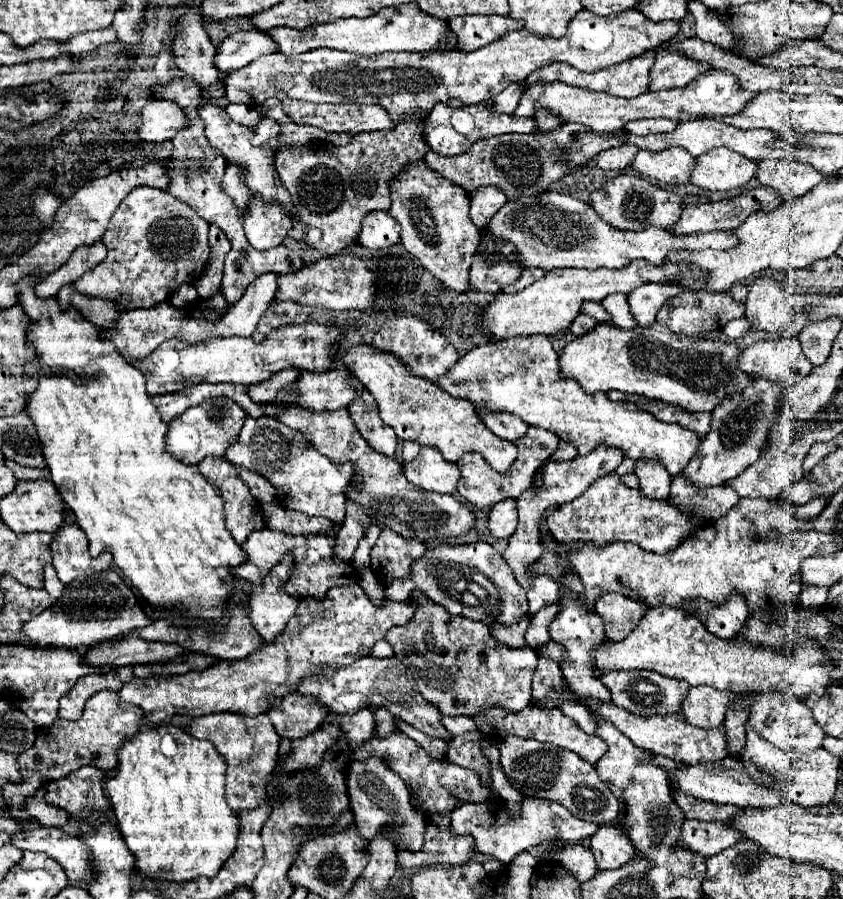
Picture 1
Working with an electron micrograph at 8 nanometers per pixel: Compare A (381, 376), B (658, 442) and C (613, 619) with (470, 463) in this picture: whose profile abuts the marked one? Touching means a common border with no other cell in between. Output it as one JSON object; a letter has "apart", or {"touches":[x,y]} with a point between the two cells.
{"A":{"touches":[488,463]},"B":{"touches":[548,430]},"C":"apart"}

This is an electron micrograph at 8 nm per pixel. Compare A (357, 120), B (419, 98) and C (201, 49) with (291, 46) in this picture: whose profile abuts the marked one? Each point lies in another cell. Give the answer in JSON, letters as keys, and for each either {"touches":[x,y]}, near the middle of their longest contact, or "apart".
{"A":"apart","B":{"touches":[386,51]},"C":"apart"}

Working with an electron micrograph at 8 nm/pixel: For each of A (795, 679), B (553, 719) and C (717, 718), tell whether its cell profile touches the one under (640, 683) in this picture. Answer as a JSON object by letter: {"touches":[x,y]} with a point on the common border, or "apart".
{"A":{"touches":[651,671]},"B":"apart","C":{"touches":[683,699]}}

